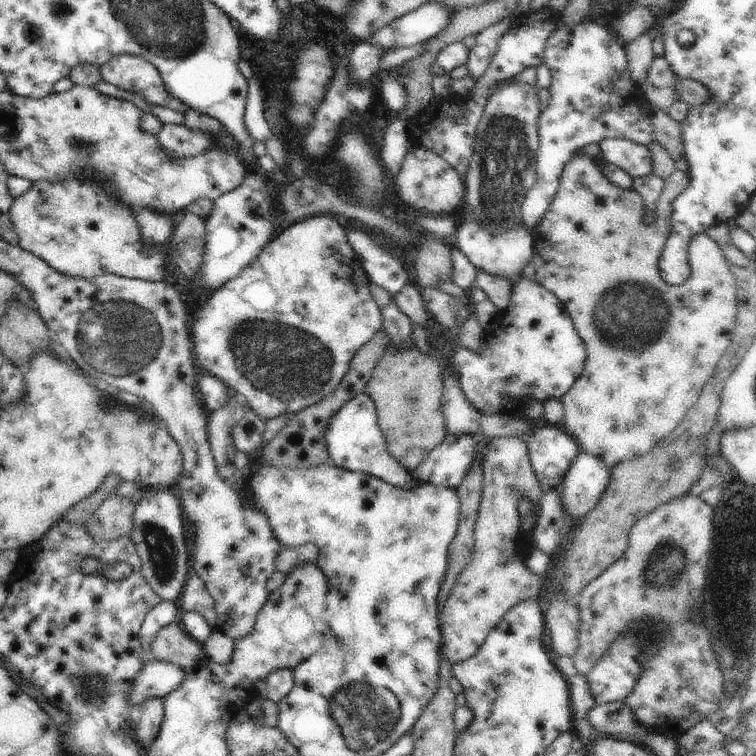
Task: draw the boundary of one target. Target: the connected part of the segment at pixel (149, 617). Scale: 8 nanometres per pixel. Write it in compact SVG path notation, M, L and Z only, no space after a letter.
M162 601L146 615L139 632L144 654L144 665L154 659L151 656L151 644L158 631L163 629L164 626L168 626L171 622L178 621L176 612L178 612L178 608L176 608L174 601Z

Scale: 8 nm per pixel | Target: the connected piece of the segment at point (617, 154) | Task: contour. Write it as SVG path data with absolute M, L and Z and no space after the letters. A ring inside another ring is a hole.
M629 138L604 139L601 160L625 170L632 178L653 174L653 157L649 145L638 144Z

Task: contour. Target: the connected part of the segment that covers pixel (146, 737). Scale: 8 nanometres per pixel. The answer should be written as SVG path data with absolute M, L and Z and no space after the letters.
M155 698L145 702L141 710L141 718L138 721L134 737L138 744L142 744L144 750L148 752L153 741L157 739L165 717L163 698Z

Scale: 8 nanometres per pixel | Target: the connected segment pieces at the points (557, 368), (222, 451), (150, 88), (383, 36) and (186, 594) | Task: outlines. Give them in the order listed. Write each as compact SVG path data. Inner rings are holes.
M522 277L513 284L507 309L498 312L496 319L486 325L483 334L485 343L482 344L481 352L458 347L452 350L451 360L466 398L478 412L489 417L498 412L504 413L506 408L503 407L503 399L506 398L518 398L519 407L524 406L525 398L533 398L541 403L550 398L560 401L584 370L587 348L578 336L564 303L544 286L528 277Z
M230 385L227 386L227 396L229 399L224 406L209 413L208 418L212 454L217 464L218 475L223 480L229 480L237 469L234 464L238 450L233 441L233 428L251 409L245 398Z
M120 53L100 66L102 78L127 91L137 92L155 105L184 114L189 106L168 92L159 70L144 57Z
M440 1L425 2L374 35L370 34L364 42L382 45L386 50L427 43L451 23L454 12Z
M190 571L184 590L180 595L182 608L201 614L206 622L214 628L216 624L215 604L212 596L208 594L204 581L194 571Z

